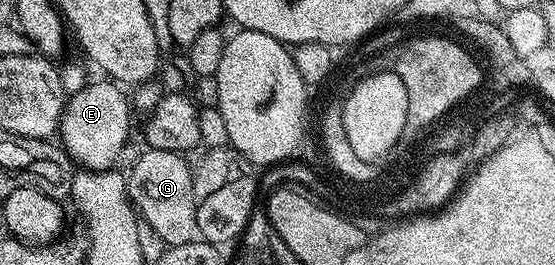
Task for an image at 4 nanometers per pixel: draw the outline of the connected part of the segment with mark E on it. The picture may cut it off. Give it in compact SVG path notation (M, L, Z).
M113 80L101 81L91 81L80 88L80 92L69 95L62 111L62 121L58 124L62 149L84 170L111 169L121 156L130 134L132 106L127 91Z

